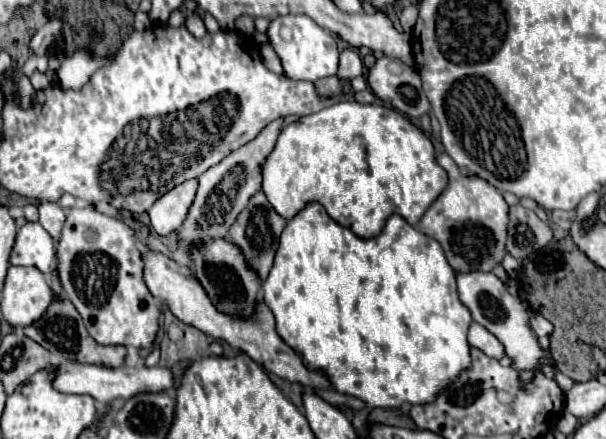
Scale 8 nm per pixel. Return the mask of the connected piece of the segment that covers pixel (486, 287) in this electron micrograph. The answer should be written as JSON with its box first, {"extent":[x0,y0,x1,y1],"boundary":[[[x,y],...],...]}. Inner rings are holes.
{"extent":[457,272,557,384],"boundary":[[[469,272],[469,274],[457,274],[457,288],[461,302],[469,308],[475,322],[479,322],[483,328],[487,328],[505,348],[505,354],[511,358],[513,368],[519,370],[519,382],[529,384],[537,372],[541,372],[541,364],[549,364],[553,372],[557,370],[557,364],[549,350],[543,350],[539,346],[539,338],[533,332],[529,318],[531,310],[521,300],[507,292],[505,284],[495,274],[485,272]]]}

